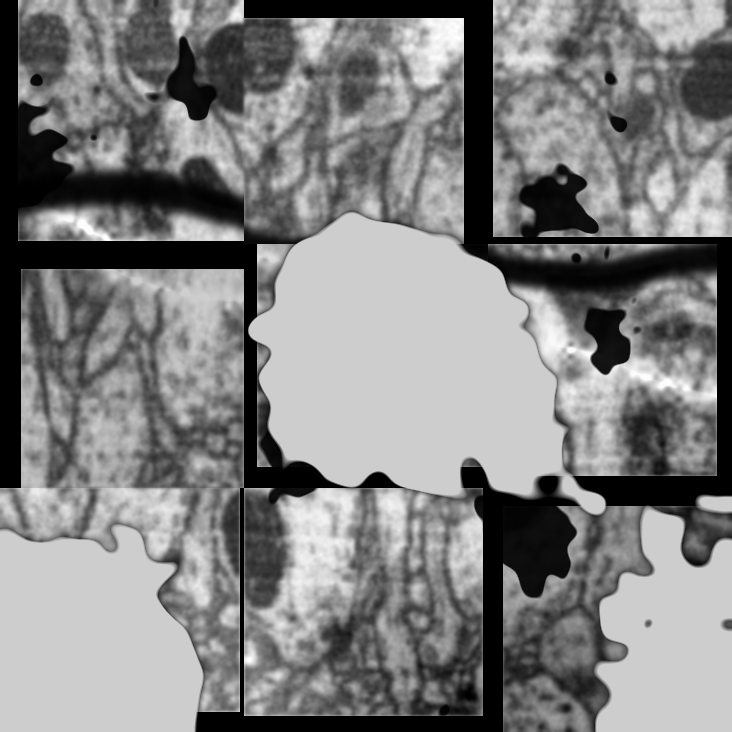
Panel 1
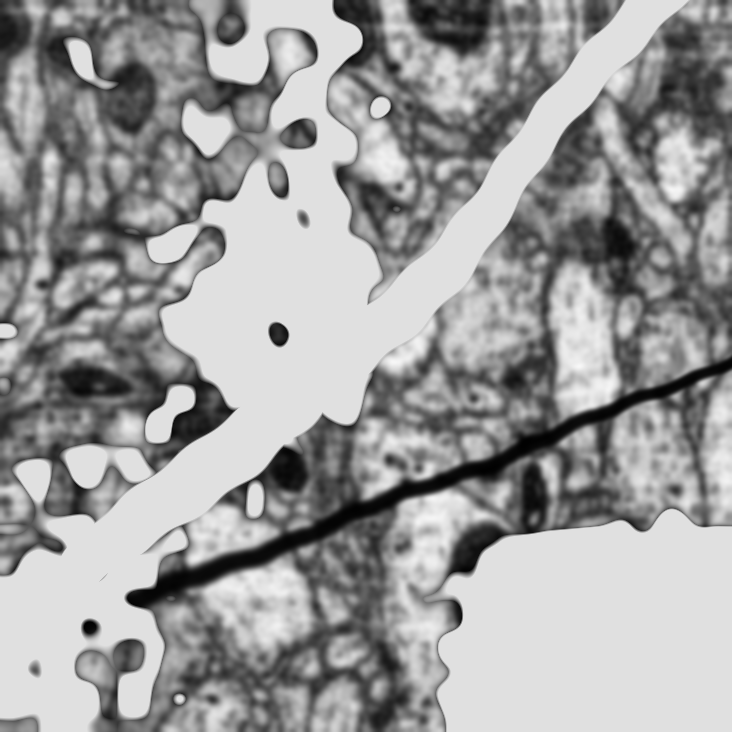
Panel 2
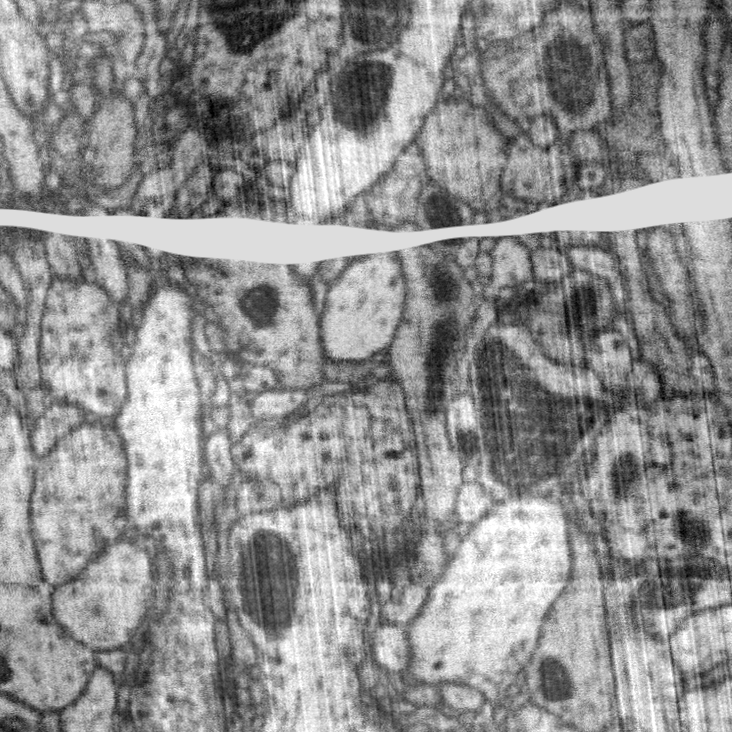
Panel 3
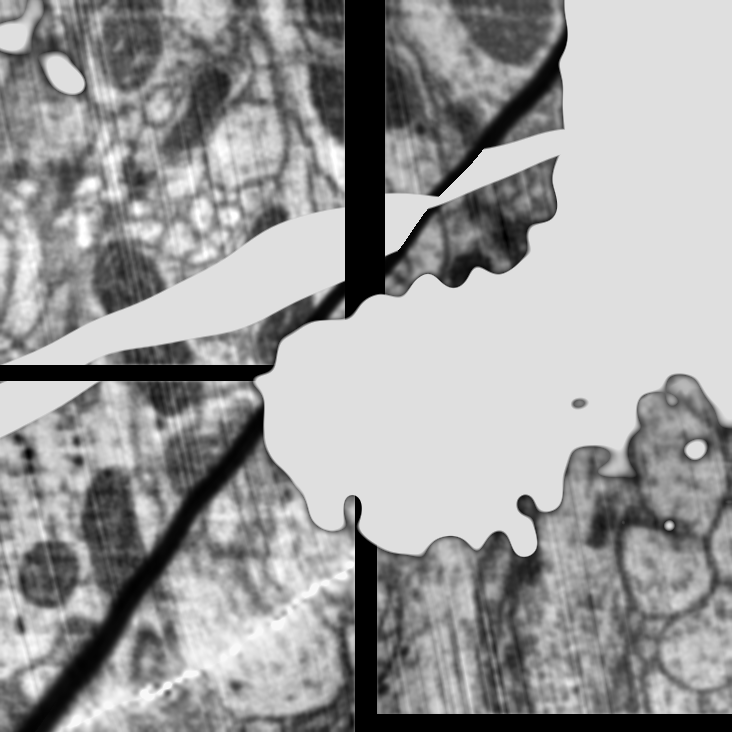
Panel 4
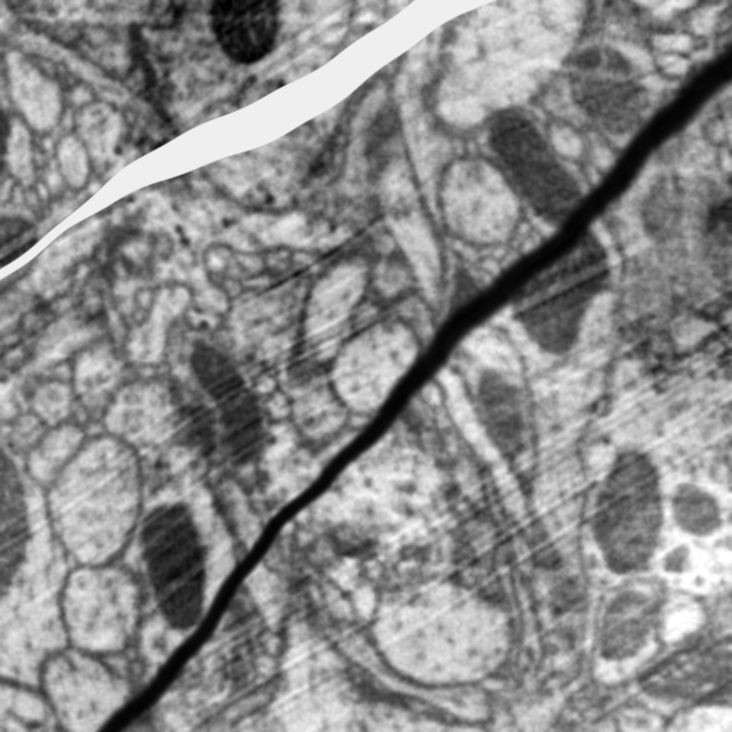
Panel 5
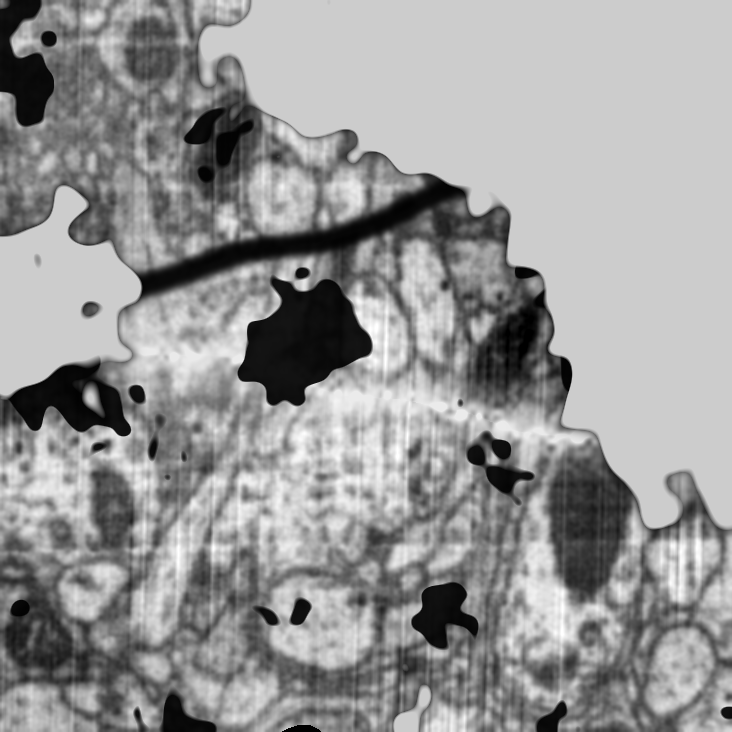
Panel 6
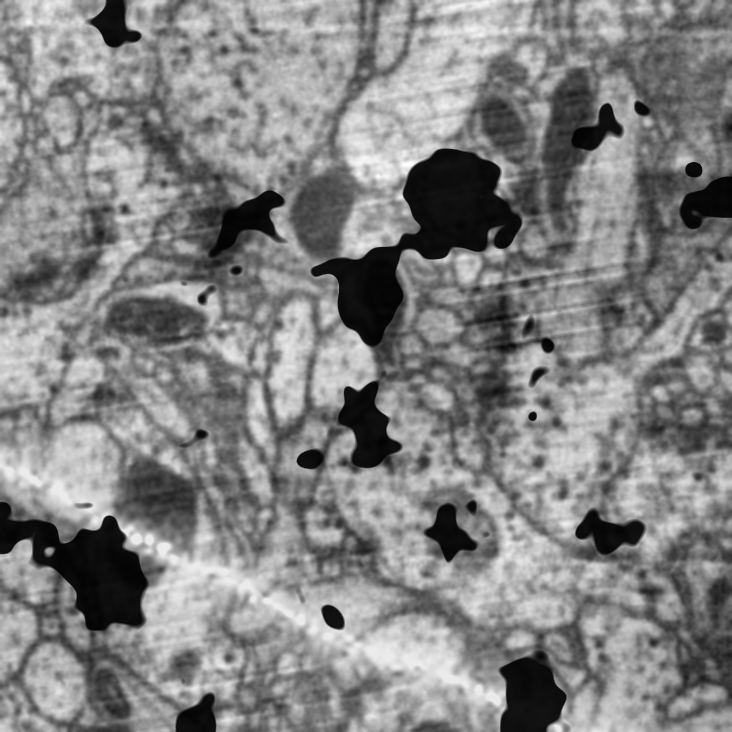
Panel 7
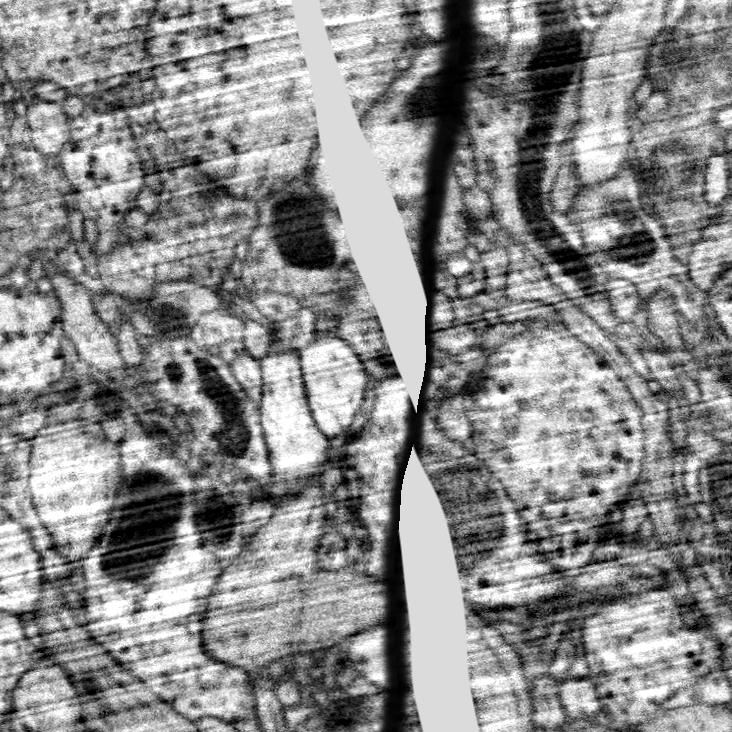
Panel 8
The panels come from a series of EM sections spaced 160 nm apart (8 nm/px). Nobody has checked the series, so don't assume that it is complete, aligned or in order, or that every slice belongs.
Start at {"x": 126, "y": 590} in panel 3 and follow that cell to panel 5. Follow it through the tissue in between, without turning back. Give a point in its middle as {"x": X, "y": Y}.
{"x": 98, "y": 606}

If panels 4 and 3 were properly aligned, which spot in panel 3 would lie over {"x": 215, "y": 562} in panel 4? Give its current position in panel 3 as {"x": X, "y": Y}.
{"x": 489, "y": 543}

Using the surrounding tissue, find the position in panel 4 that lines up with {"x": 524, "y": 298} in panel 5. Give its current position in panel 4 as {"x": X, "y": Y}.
{"x": 186, "y": 347}

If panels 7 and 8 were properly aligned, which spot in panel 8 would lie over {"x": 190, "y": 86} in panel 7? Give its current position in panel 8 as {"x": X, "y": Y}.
{"x": 177, "y": 87}

